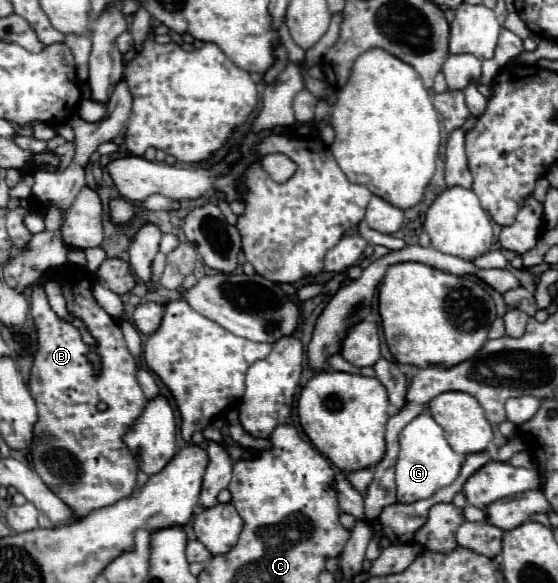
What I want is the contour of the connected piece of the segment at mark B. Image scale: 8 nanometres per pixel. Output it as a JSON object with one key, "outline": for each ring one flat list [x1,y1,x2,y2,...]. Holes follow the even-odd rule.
{"outline":[[65,268,61,274,67,274,67,278,55,278,55,280,61,282,61,286,63,286,63,298,67,298,67,310,71,310,71,314,75,314,75,318,79,318,85,324,87,332,95,338,95,344,83,342,81,330,77,326,71,326,69,322,63,322,63,318,59,318,51,310,51,306,47,302,47,294,43,294,43,286,33,286,29,314,37,328,39,346,33,356,29,392,35,398,39,418,33,426,35,440,33,440,31,448,27,450,25,458,27,458,29,466,39,474,39,478,43,478,43,482,47,482,47,486,51,486,51,490,55,490,55,494,59,494,59,498,63,498,63,502,67,502,67,506,71,506,71,510,75,510,75,520,81,520,89,512,99,510,103,506,111,506,133,494,135,476,139,472,139,466,137,466,135,456,123,444,121,436,135,422,135,418,139,418,147,398,143,396,143,392,135,380,137,362,125,346,119,322,113,320,99,306,99,302,93,296,93,290,91,290,93,284,89,280,85,280,85,274,81,270],[91,352,97,354,97,358,99,358,99,372,97,372,97,364,89,360],[99,402,105,402,109,408,105,412,99,412,97,410],[87,428,93,430,93,436,89,436,89,438,83,436,83,430,87,430]]}

